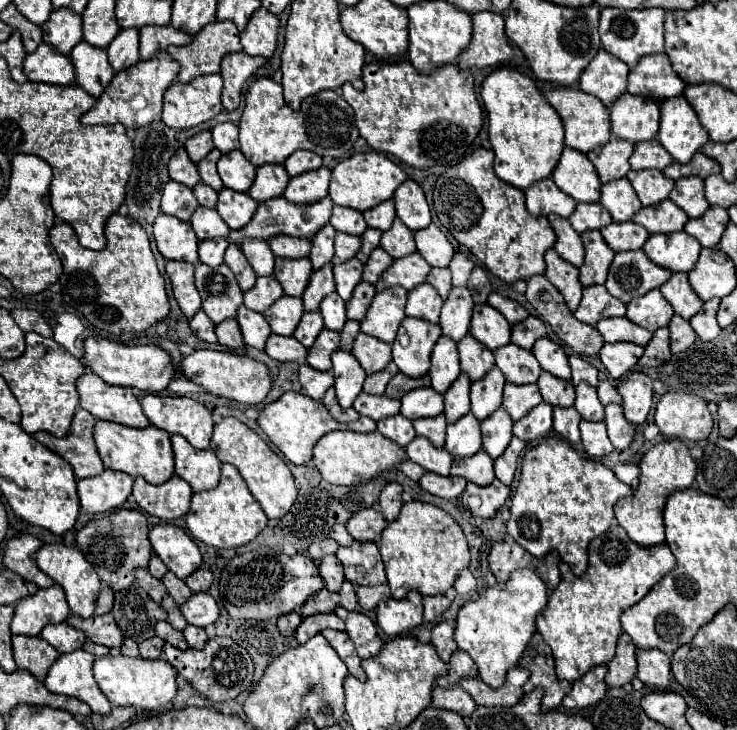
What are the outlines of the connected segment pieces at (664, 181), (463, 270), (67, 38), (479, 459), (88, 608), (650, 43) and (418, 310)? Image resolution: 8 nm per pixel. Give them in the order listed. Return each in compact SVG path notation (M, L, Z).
M629 171L627 179L631 181L643 207L651 207L669 197L675 181L665 177L661 171Z
M455 253L453 261L449 263L449 269L453 273L453 287L465 287L473 267L475 267L475 263L469 257L465 257L463 253Z
M69 9L53 11L41 29L43 29L43 41L63 55L69 55L75 43L83 39L81 17L77 13L71 13Z
M485 451L475 453L475 457L455 459L451 467L451 477L463 477L477 485L491 485L491 481L495 479L493 461L491 457L487 457Z
M59 543L41 545L41 549L37 551L37 567L65 589L71 613L81 617L91 617L95 613L95 601L97 601L101 583L95 569L89 565L89 561L83 557L81 551L67 545L59 545Z
M603 9L599 17L599 33L603 49L607 49L611 55L619 57L623 63L627 63L631 69L639 63L645 55L663 53L663 21L665 11L663 9Z
M421 283L419 287L409 291L405 313L407 317L425 319L429 323L439 323L439 311L441 311L443 299L429 283Z

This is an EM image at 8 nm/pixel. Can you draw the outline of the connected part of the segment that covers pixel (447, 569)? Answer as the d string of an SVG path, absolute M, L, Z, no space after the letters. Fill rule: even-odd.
M403 503L399 517L385 527L379 549L393 599L403 599L411 589L421 595L445 595L459 573L469 567L469 547L459 523L431 503Z

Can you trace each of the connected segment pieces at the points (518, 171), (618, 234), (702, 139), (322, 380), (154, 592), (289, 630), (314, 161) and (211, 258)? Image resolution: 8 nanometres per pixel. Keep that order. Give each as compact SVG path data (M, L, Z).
M501 67L483 81L481 99L489 117L489 141L495 153L497 177L523 191L551 177L565 147L565 129L557 111L539 93L535 81L515 69Z
M633 221L611 223L611 225L607 225L607 229L601 229L601 235L613 253L641 249L643 243L649 239L647 229L643 229L641 225L637 225Z
M683 95L661 103L661 127L657 141L679 163L691 161L695 151L709 141L709 133L703 129L697 113Z
M301 365L299 367L299 383L311 399L321 401L323 393L333 385L333 375L329 371L323 373L323 371L317 371L309 365Z
M137 569L135 577L137 577L137 583L141 585L141 589L145 589L153 601L161 603L163 595L165 595L165 585L161 583L161 579L151 577L151 573L147 573L147 569Z
M287 613L287 615L281 615L281 617L279 617L277 627L279 627L279 631L281 631L283 635L293 635L301 621L303 621L303 617L301 617L299 613Z
M295 151L291 157L287 157L287 161L283 165L285 165L289 177L295 177L295 175L319 169L321 157L317 153L311 153L311 151Z
M207 239L207 241L201 241L199 243L199 259L205 265L219 267L223 263L223 255L225 255L227 245L229 245L227 239Z

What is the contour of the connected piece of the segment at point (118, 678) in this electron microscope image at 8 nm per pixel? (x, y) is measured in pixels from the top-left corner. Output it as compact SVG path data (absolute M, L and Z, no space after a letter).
M105 655L97 657L93 663L93 673L99 689L113 705L131 705L147 711L163 709L177 695L175 669L167 661L147 661L141 657L125 657L125 655Z

